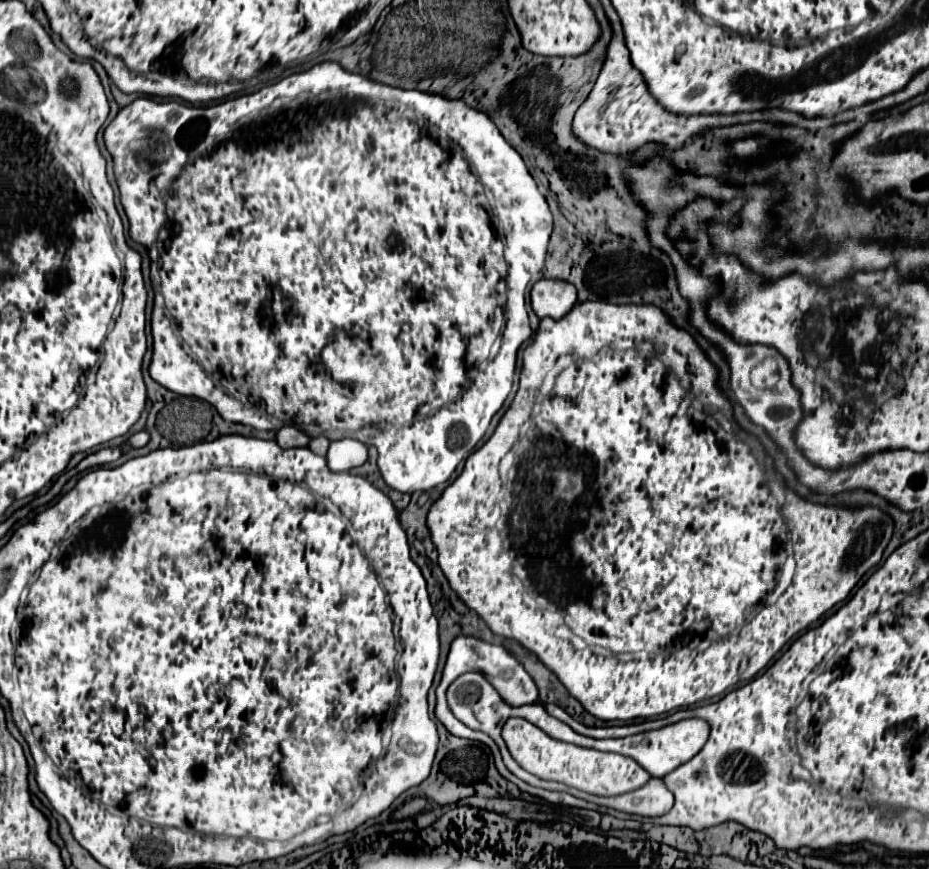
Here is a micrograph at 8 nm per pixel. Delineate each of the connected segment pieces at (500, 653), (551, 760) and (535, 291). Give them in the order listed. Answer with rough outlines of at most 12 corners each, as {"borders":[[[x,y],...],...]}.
{"borders":[[[457,637],[437,687],[435,717],[455,737],[481,741],[449,713],[445,689],[481,673],[511,705],[539,703],[537,687],[501,645]],[[525,719],[501,735],[539,779],[603,797],[651,775],[625,755],[549,739]],[[539,279],[531,307],[539,319],[559,319],[577,301],[563,279]]]}

